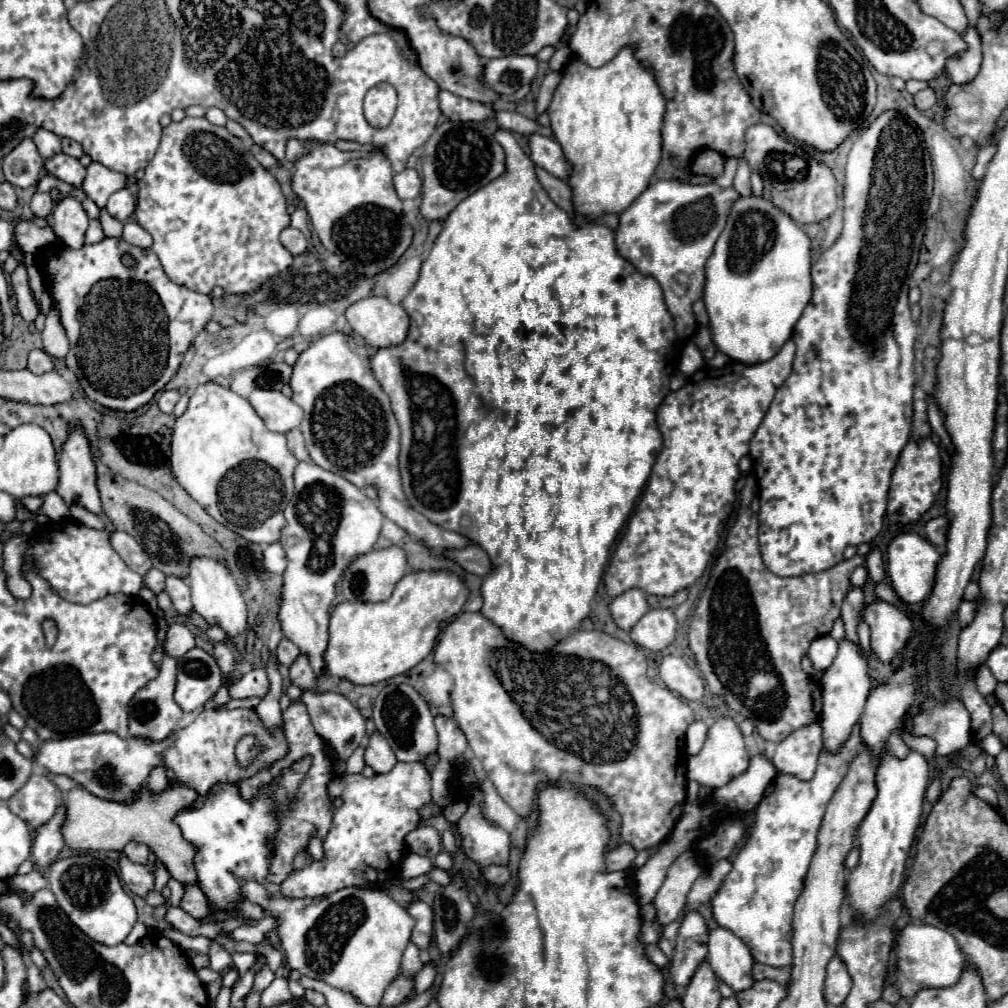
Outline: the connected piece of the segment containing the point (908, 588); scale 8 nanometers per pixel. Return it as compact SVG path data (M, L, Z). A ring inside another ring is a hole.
M913 532L899 534L889 544L889 550L887 550L887 576L891 580L891 586L907 604L925 602L935 586L935 572L941 558L943 558L943 552L937 546L929 544L929 540L925 540L923 536Z

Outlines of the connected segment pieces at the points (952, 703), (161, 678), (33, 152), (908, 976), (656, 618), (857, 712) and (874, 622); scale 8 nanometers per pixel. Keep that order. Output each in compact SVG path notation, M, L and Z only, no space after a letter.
M929 698L911 718L911 734L933 738L937 742L935 756L951 756L951 750L961 752L973 742L971 716L959 698L945 702Z
M163 656L161 672L157 674L157 678L153 678L149 684L145 684L145 688L141 688L129 704L129 734L131 736L163 740L177 728L177 722L183 716L183 710L173 700L175 678L177 678L177 660L171 656Z
M31 138L21 140L5 158L3 158L3 174L5 180L19 188L35 186L43 172L43 158L37 152L37 146Z
M915 922L907 924L899 932L899 938L895 942L895 958L897 966L893 986L899 990L903 998L913 998L921 988L953 986L959 980L961 970L965 966L965 956L949 932L931 924L915 924Z
M657 608L649 610L629 632L631 640L645 650L663 650L667 648L677 634L677 620L673 610Z
M843 638L839 640L839 650L835 662L827 668L823 674L821 682L821 692L823 692L823 710L821 710L821 726L823 726L823 748L827 752L835 752L851 734L853 724L859 720L865 708L865 700L871 690L871 680L869 680L869 664L867 658L863 656L859 644Z
M883 600L867 604L863 610L863 620L871 628L871 648L885 664L889 664L899 650L905 648L915 630L907 614Z

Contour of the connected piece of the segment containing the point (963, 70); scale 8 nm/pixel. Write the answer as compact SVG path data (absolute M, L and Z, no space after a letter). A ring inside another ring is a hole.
M973 28L967 30L963 40L969 44L969 50L963 52L959 58L949 58L949 62L947 62L947 72L949 72L953 84L973 82L973 78L977 76L977 72L981 68L981 60L983 60L981 40L979 40L979 34Z

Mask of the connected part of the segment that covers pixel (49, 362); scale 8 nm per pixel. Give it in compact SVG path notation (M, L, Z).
M33 350L27 360L27 370L31 370L33 374L49 372L53 370L53 358L45 350Z

